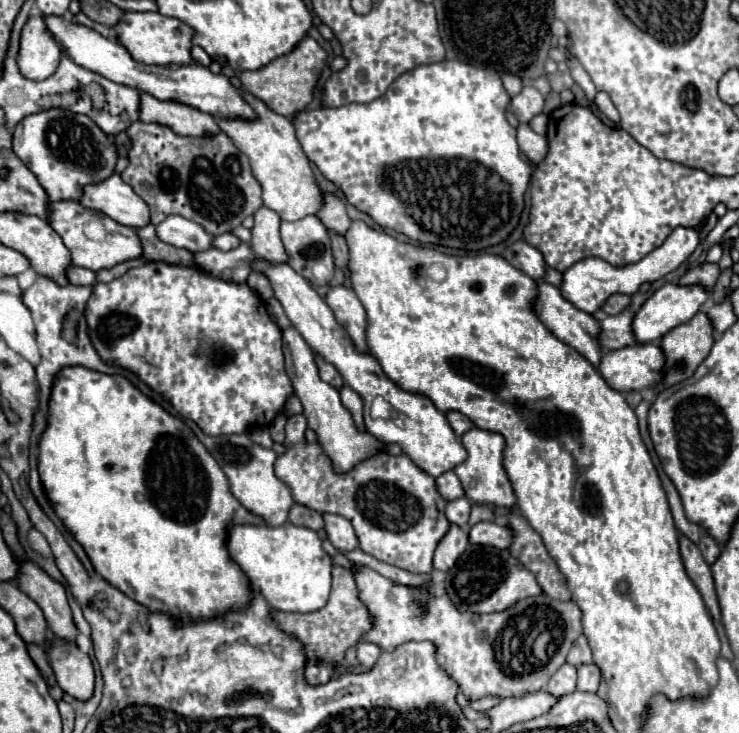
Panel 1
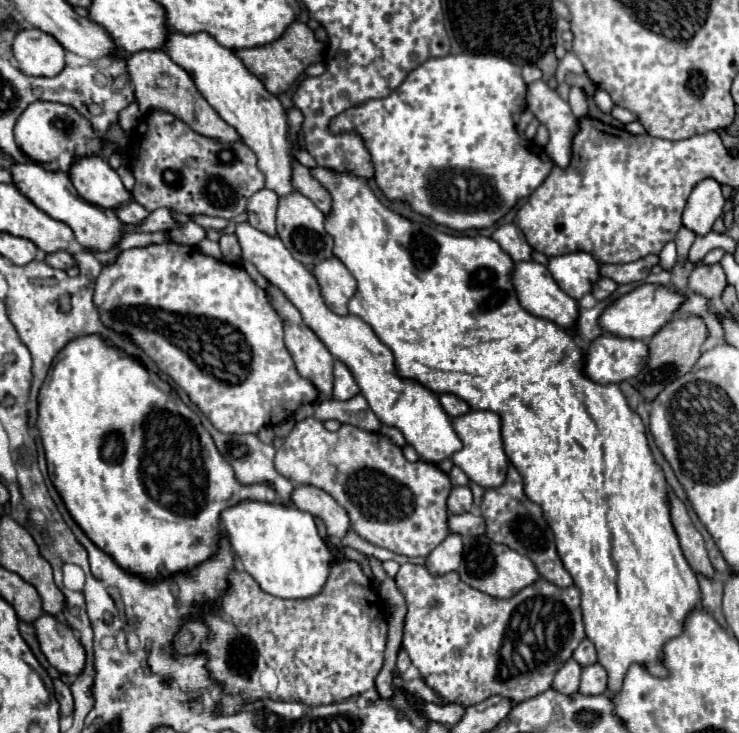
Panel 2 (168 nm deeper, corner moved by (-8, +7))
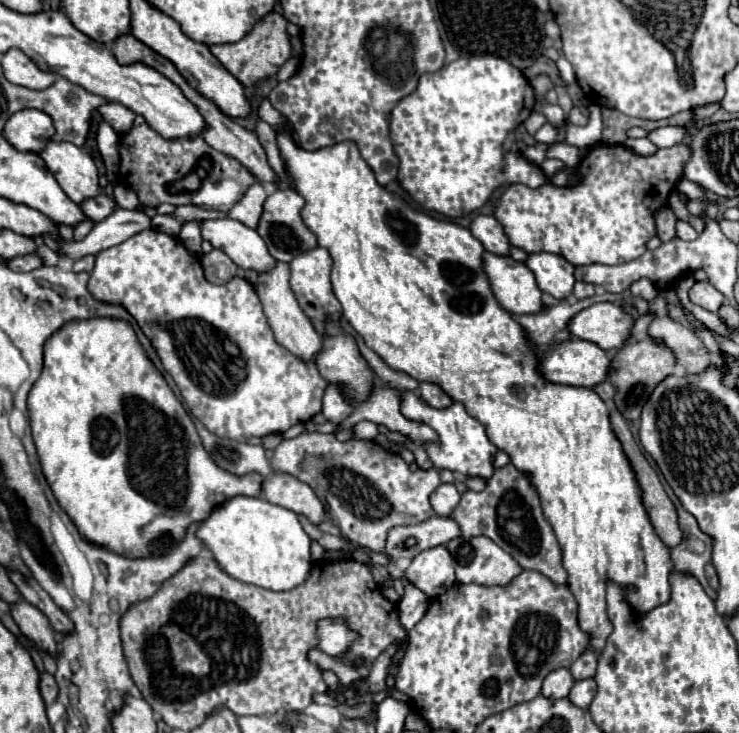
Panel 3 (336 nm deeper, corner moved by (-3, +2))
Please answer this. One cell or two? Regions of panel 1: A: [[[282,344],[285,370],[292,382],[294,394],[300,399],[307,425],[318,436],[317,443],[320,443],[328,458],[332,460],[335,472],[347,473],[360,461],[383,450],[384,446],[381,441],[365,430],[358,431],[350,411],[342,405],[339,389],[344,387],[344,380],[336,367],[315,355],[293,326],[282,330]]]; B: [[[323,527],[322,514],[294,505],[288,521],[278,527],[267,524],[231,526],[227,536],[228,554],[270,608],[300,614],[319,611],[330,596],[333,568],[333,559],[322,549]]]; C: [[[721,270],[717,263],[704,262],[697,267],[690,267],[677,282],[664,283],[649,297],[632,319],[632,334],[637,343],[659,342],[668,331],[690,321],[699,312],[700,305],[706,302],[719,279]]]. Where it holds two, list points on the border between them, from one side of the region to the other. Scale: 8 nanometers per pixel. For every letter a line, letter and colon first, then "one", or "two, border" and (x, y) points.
A: two, border (315, 355), (315, 365), (319, 376), (338, 390)
B: two, border (288, 521), (293, 524), (307, 526), (320, 533)
C: two, border (677, 282), (682, 285), (700, 285), (709, 293)

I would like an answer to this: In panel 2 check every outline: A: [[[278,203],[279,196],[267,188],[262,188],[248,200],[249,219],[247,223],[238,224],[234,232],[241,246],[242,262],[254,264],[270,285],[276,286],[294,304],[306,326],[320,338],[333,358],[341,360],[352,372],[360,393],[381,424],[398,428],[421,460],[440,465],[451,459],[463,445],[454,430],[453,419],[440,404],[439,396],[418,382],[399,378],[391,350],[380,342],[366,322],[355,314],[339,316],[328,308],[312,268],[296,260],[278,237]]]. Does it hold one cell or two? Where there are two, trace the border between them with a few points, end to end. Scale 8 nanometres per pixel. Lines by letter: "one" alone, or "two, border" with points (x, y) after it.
A: two, border (247, 223), (249, 222), (257, 229), (277, 237)

